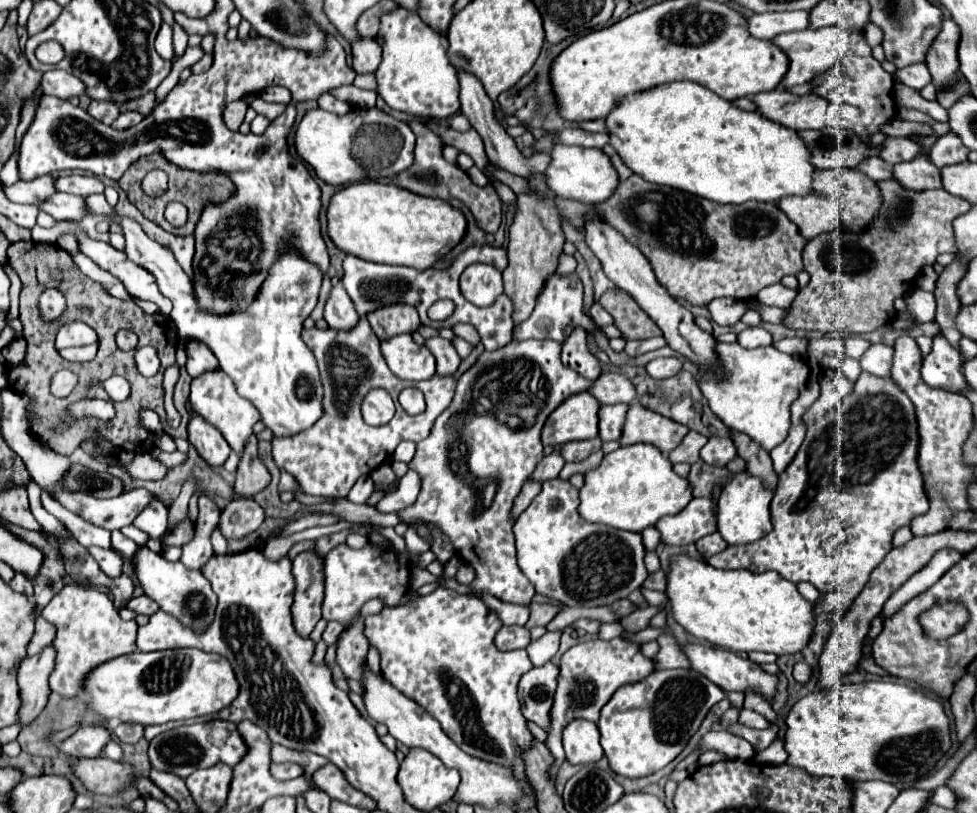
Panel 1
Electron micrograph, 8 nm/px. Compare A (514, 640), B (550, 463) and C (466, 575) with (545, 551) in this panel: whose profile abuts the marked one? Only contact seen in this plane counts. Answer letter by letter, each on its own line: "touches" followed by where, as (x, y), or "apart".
A: apart
B: touches (550, 479)
C: apart

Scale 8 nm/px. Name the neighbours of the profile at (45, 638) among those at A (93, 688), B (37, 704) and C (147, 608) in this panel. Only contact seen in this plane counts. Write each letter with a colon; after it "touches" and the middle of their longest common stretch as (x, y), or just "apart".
A: apart
B: touches (41, 651)
C: apart

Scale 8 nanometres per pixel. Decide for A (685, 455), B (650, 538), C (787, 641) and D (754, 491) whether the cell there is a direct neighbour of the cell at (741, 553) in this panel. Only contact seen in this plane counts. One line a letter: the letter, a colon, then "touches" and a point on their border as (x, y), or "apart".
A: apart
B: apart
C: touches (752, 571)
D: touches (763, 535)

